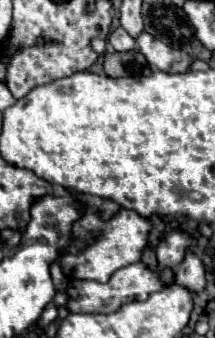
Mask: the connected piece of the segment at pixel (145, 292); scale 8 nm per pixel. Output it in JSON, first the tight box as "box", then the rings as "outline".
{"box":[66,262,164,314],"outline":[[[138,262],[128,268],[120,268],[106,284],[90,282],[90,280],[70,282],[70,288],[68,288],[70,302],[66,304],[66,308],[70,312],[94,312],[94,314],[96,312],[116,312],[122,304],[134,302],[134,300],[146,300],[152,292],[158,292],[160,288],[164,288],[164,282],[160,282],[160,274],[156,274],[156,270],[148,270],[148,266]]]}

